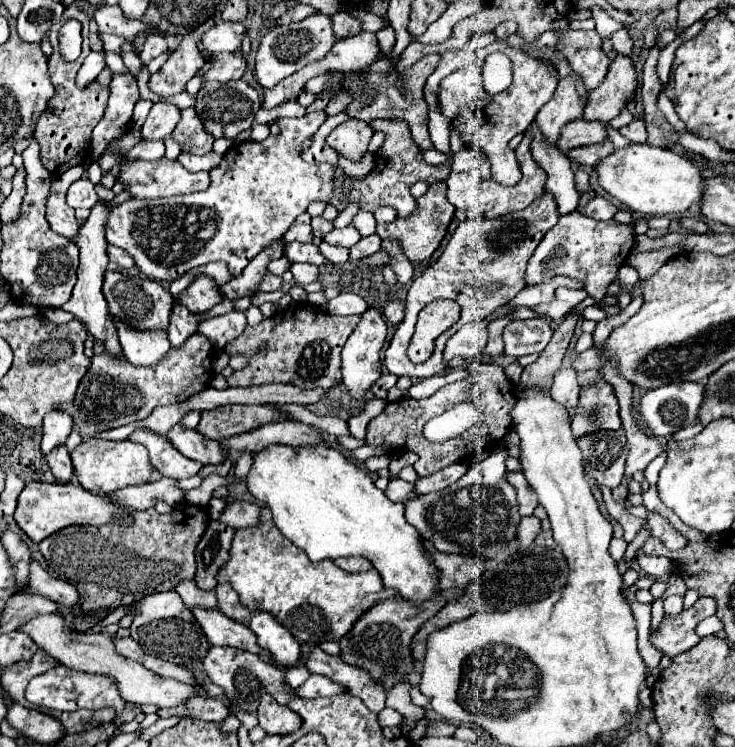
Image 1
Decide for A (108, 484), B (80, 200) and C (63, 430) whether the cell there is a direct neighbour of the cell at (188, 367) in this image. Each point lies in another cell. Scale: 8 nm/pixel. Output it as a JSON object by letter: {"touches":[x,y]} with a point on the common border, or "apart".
{"A":{"touches":[91,438]},"B":"apart","C":{"touches":[71,418]}}

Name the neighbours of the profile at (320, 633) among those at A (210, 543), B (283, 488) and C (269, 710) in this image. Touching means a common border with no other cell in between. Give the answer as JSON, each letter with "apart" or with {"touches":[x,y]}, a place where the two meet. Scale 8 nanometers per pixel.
{"A":{"touches":[225,559]},"B":{"touches":[291,541]},"C":"apart"}

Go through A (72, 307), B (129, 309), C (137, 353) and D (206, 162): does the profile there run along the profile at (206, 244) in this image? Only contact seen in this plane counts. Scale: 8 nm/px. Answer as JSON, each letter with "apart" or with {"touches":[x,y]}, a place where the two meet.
{"A":{"touches":[105,227]},"B":{"touches":[151,279]},"C":"apart","D":{"touches":[217,165]}}

